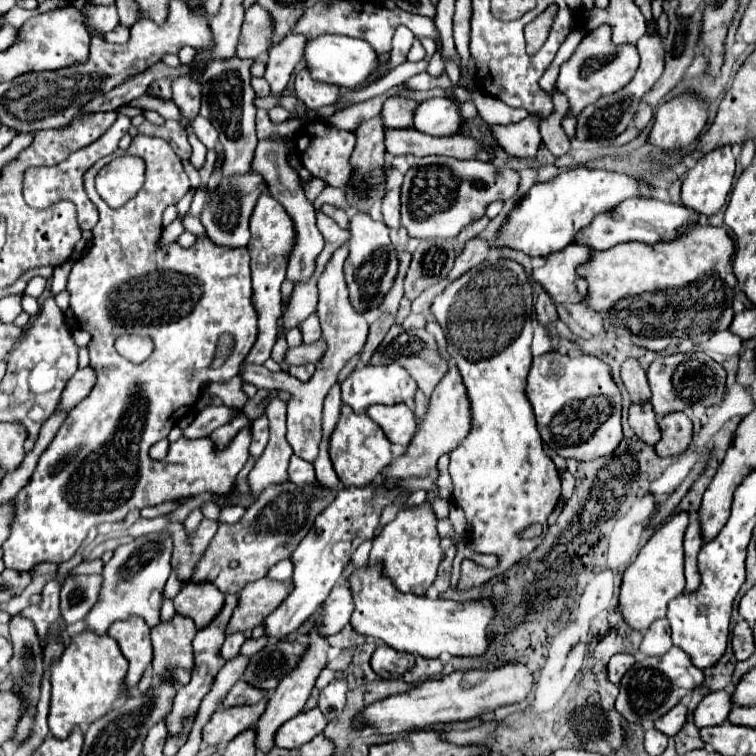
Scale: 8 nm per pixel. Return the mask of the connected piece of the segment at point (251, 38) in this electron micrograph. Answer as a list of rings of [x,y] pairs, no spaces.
[[[254,4],[246,10],[236,56],[258,58],[260,54],[264,54],[268,50],[268,40],[272,34],[270,32],[272,22],[268,18],[270,18],[270,14],[266,10],[262,10],[258,4]]]

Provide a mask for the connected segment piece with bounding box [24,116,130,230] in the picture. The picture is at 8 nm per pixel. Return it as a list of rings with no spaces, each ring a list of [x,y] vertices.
[[[120,116],[116,118],[116,122],[90,146],[74,152],[72,156],[68,156],[64,162],[50,167],[31,167],[24,174],[24,200],[33,208],[47,208],[52,204],[61,200],[70,200],[76,204],[78,210],[78,224],[82,230],[92,230],[92,226],[96,226],[98,222],[98,214],[96,214],[96,206],[86,198],[86,190],[84,190],[84,174],[88,170],[88,166],[92,166],[94,162],[98,162],[100,158],[112,154],[118,148],[118,140],[128,132],[130,128],[130,118],[128,116]]]

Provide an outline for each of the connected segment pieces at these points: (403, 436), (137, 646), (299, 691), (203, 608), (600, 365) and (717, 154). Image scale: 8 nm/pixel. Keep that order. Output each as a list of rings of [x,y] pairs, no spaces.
[[[370,406],[368,416],[384,430],[386,428],[386,438],[390,442],[408,446],[410,438],[416,432],[416,418],[414,412],[406,406]]]
[[[131,616],[128,620],[114,622],[108,628],[108,636],[118,640],[122,654],[130,662],[128,674],[124,678],[124,698],[128,698],[152,662],[150,628],[141,617]]]
[[[312,628],[310,630],[310,646],[306,650],[306,654],[302,656],[302,662],[296,666],[294,672],[290,672],[288,676],[284,676],[278,684],[278,688],[274,690],[274,694],[270,696],[268,700],[268,706],[266,706],[266,712],[260,716],[260,720],[256,722],[256,748],[258,752],[268,752],[270,748],[274,748],[274,734],[276,730],[290,718],[294,718],[296,714],[302,712],[312,688],[314,688],[314,682],[320,674],[320,670],[326,666],[326,650],[328,650],[328,642]]]
[[[184,584],[180,594],[174,598],[174,608],[178,614],[186,614],[202,630],[220,614],[224,606],[224,596],[212,584]]]
[[[556,350],[536,356],[528,374],[526,396],[534,408],[542,440],[562,458],[596,460],[618,448],[622,440],[622,394],[604,360],[586,354],[572,358]]]
[[[730,146],[702,156],[686,174],[682,184],[682,204],[706,216],[716,214],[732,188],[734,168],[736,158]]]

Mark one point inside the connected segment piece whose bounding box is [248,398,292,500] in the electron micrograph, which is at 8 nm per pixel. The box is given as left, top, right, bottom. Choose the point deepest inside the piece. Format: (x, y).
(271, 468)

